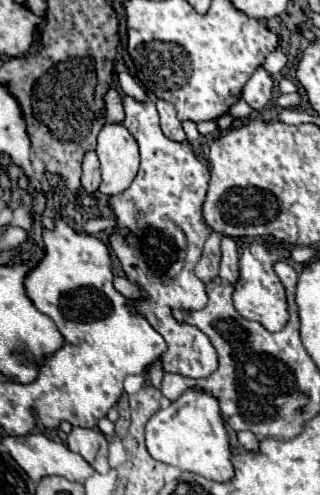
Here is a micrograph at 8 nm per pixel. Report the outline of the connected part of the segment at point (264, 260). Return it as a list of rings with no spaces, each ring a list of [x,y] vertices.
[[[252,243],[242,251],[240,263],[238,263],[240,275],[234,285],[234,293],[232,293],[234,307],[242,313],[242,317],[252,319],[252,321],[260,321],[270,331],[280,331],[288,321],[284,287],[272,269],[274,261],[288,259],[288,257],[290,255],[286,251],[266,251],[266,247],[262,243]]]

